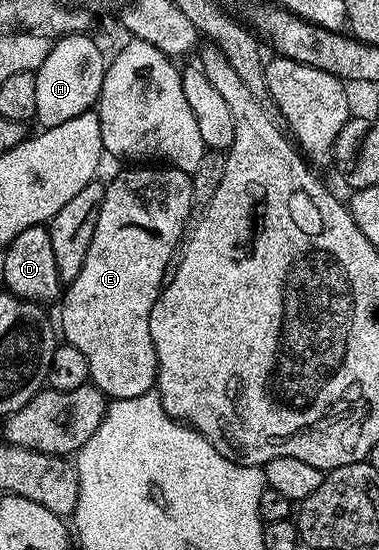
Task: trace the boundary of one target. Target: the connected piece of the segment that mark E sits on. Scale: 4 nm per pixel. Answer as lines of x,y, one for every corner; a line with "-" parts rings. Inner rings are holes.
167,165
133,167
136,167
133,171
124,171
107,180
98,225
94,225
94,237
86,252
86,265
82,265
82,273
67,284
59,304
58,327
63,342
86,357
91,386
97,387
109,400
138,397
156,386
156,354
154,341
150,337
150,309
154,309
166,282
170,264
189,226
188,214
194,208
192,176
189,172

